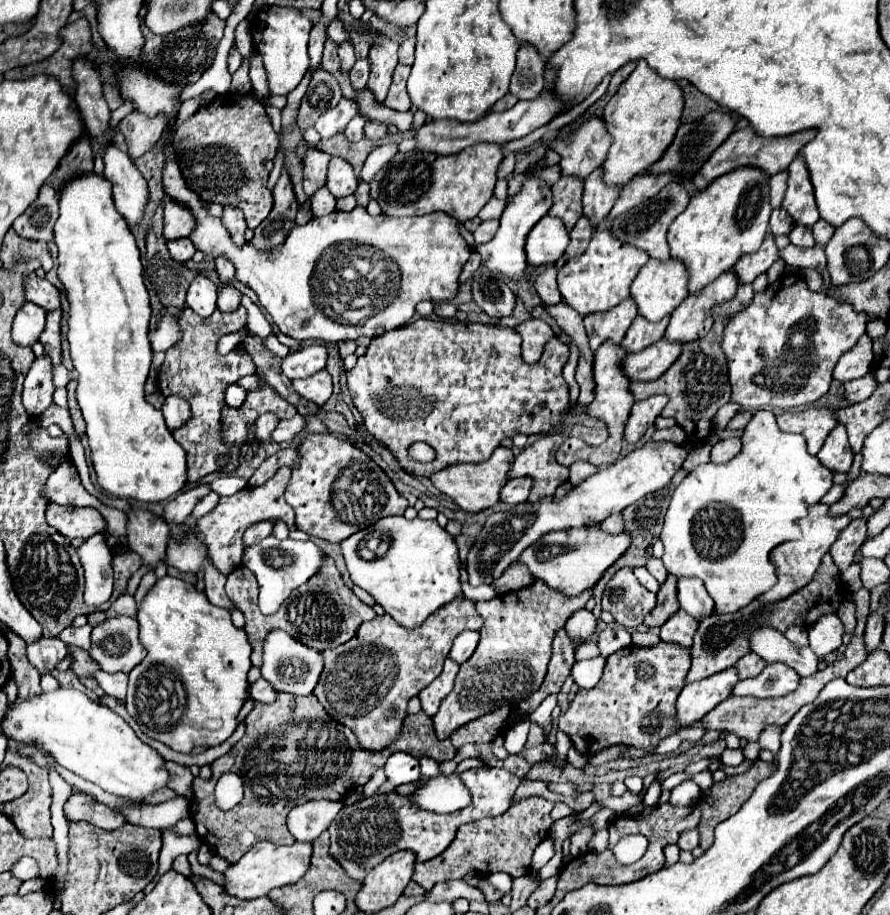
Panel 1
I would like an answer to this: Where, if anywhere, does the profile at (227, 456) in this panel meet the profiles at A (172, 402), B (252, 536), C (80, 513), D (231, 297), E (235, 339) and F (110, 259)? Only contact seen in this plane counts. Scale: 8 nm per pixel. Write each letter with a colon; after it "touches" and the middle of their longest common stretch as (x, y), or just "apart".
A: touches (189, 406)
B: apart
C: apart
D: touches (227, 312)
E: touches (232, 348)
F: touches (185, 454)

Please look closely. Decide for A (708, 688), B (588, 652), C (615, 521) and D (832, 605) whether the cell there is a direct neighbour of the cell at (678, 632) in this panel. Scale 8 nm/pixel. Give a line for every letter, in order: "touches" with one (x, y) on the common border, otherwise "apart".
A: apart
B: apart
C: apart
D: touches (694, 634)

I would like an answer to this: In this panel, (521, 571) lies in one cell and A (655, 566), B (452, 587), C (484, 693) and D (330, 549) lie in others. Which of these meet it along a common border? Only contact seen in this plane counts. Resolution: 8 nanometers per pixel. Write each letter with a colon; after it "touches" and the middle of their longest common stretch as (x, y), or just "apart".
A: apart
B: apart
C: touches (522, 588)
D: apart

